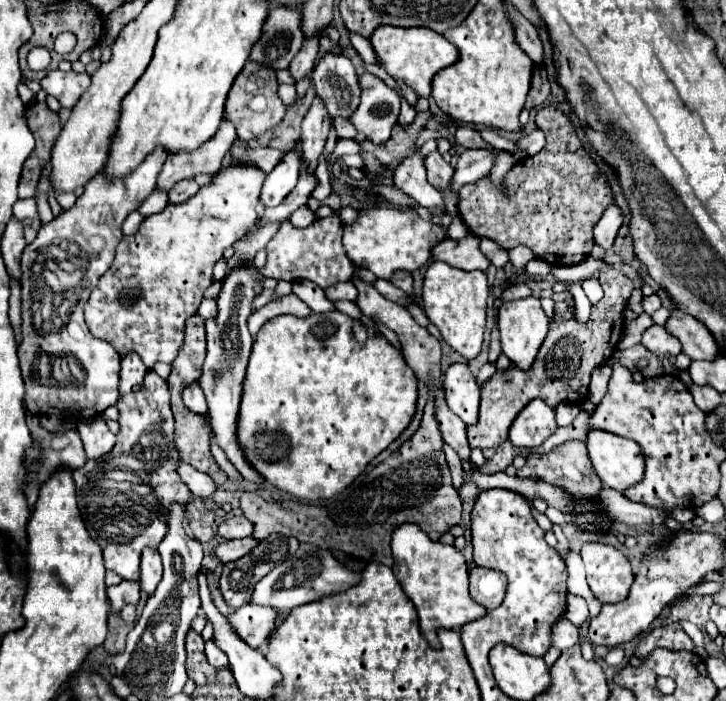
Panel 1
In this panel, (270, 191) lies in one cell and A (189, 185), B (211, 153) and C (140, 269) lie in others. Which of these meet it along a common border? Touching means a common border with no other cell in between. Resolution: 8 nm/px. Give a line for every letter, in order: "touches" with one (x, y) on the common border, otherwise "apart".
A: apart
B: apart
C: touches (260, 190)

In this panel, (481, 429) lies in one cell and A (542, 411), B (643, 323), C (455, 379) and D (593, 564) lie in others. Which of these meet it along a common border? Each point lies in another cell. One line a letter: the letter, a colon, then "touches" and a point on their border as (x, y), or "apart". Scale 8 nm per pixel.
A: touches (522, 408)
B: touches (622, 336)
C: touches (478, 408)
D: apart

